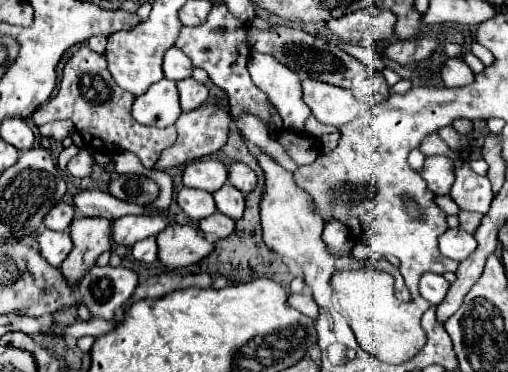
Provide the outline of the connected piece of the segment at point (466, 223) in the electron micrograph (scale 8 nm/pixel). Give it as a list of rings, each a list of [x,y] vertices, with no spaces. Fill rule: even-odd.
[[[467,211],[459,213],[459,227],[467,233],[475,233],[475,229],[479,227],[479,221],[481,221],[479,213],[467,213]]]

